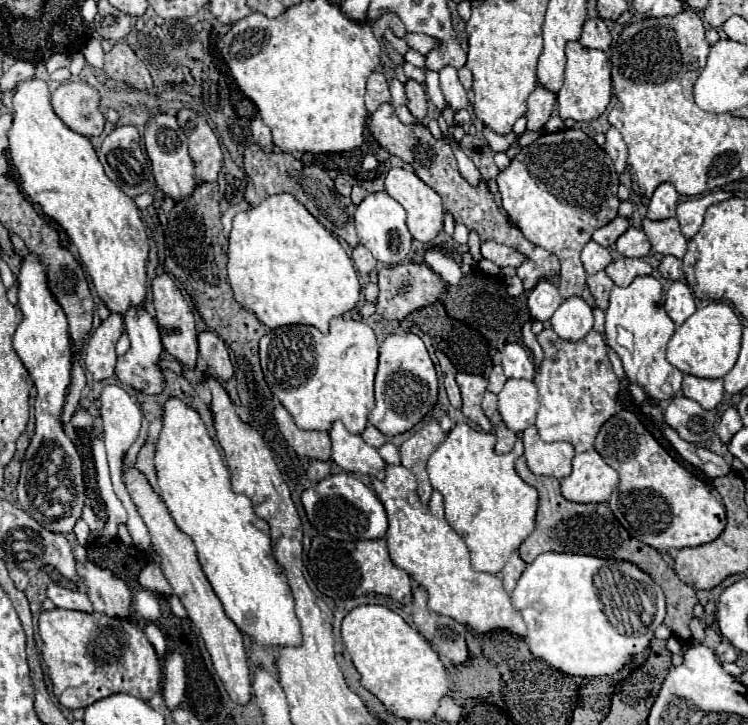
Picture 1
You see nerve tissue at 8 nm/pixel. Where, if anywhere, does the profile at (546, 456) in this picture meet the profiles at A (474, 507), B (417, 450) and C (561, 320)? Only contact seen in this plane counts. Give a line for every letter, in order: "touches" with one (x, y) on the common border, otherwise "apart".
A: touches (523, 444)
B: apart
C: apart

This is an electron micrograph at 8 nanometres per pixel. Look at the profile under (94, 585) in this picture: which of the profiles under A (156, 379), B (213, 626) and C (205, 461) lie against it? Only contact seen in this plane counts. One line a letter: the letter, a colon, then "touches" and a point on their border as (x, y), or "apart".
A: apart
B: apart
C: apart

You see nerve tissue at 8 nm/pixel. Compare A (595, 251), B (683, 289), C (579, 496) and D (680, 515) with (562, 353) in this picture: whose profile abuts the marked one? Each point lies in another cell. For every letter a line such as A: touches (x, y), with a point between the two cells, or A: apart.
A: apart
B: apart
C: touches (585, 450)
D: touches (603, 424)

